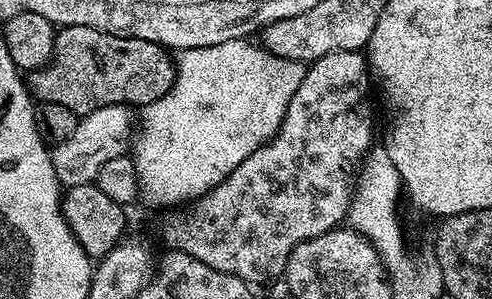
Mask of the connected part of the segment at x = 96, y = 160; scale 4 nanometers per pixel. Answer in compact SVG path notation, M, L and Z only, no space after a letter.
M122 104L93 110L88 116L80 119L69 139L50 149L53 170L64 189L92 183L97 178L97 170L101 170L105 162L128 151L133 140L133 116L131 120L127 112L130 111Z

